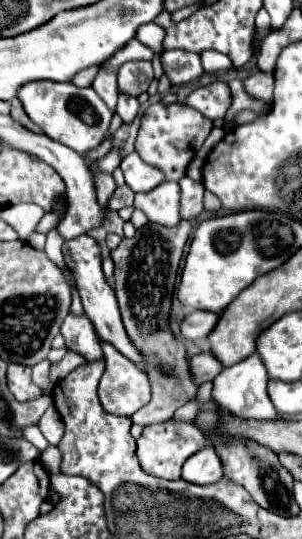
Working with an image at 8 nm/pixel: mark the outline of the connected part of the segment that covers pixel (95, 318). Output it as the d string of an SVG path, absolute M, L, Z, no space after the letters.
M87 234L77 236L77 238L73 238L73 240L67 240L67 242L63 244L63 256L65 256L67 266L73 270L73 276L75 276L75 280L77 280L77 290L79 290L79 296L81 296L81 302L83 302L85 316L93 322L99 340L101 340L101 342L107 342L107 344L113 344L123 356L127 356L127 358L133 360L139 368L143 368L141 354L139 354L137 348L131 344L131 340L129 340L129 336L127 336L127 332L125 332L125 328L123 328L115 292L113 292L113 288L107 284L107 280L105 280L105 276L103 276L103 270L101 270L101 252L99 252L97 242L95 242L91 236L87 236Z

